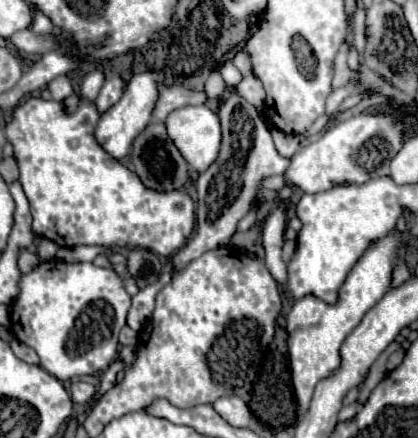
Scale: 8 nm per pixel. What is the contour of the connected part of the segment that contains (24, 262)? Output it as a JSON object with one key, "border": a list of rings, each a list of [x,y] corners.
{"border":[[[25,249],[21,255],[19,255],[19,269],[21,273],[27,273],[31,271],[35,265],[39,265],[39,257],[33,249]]]}

